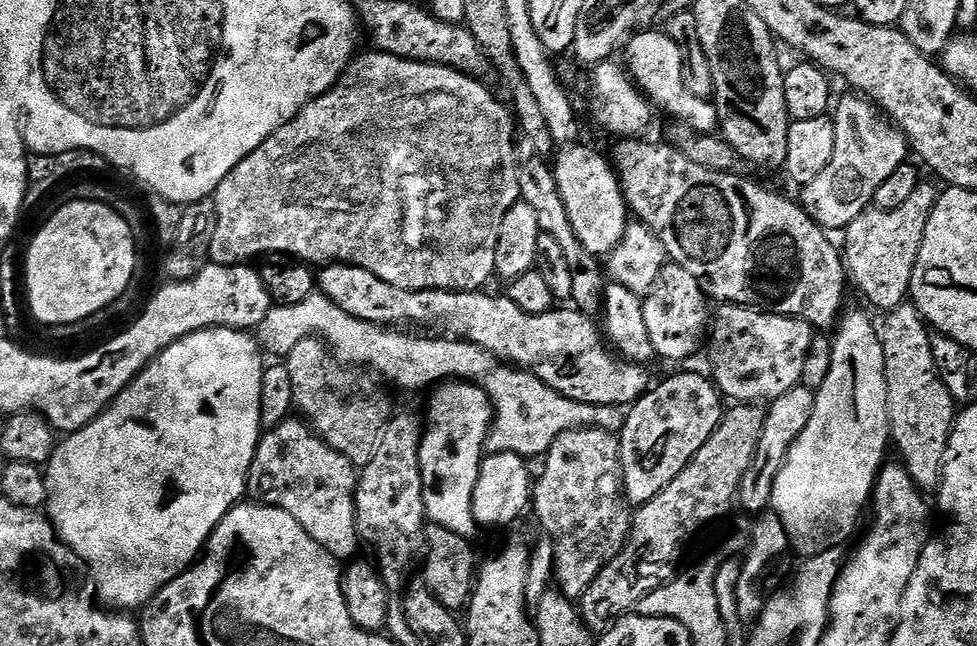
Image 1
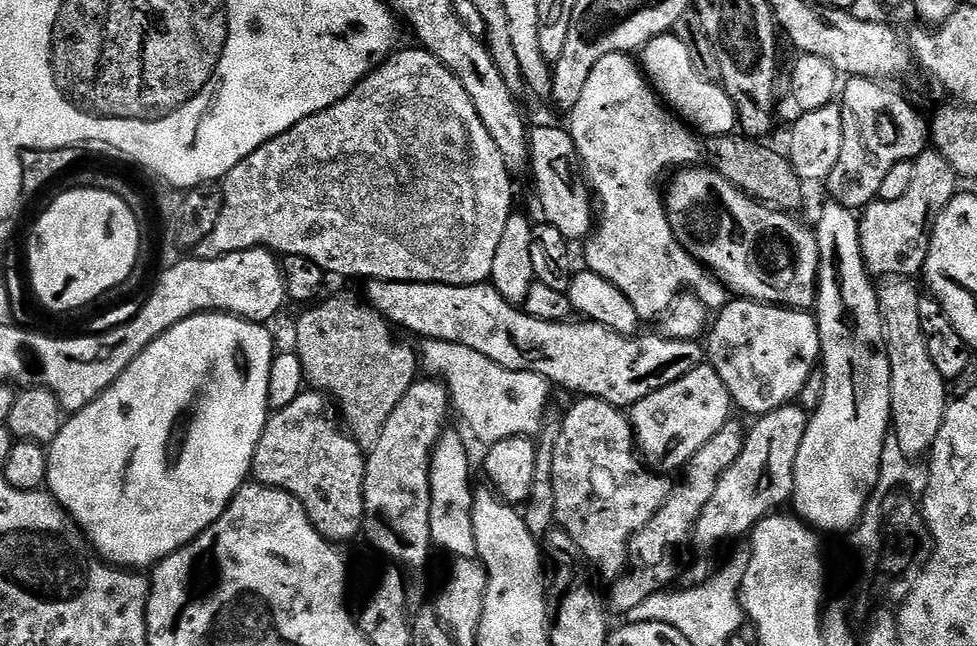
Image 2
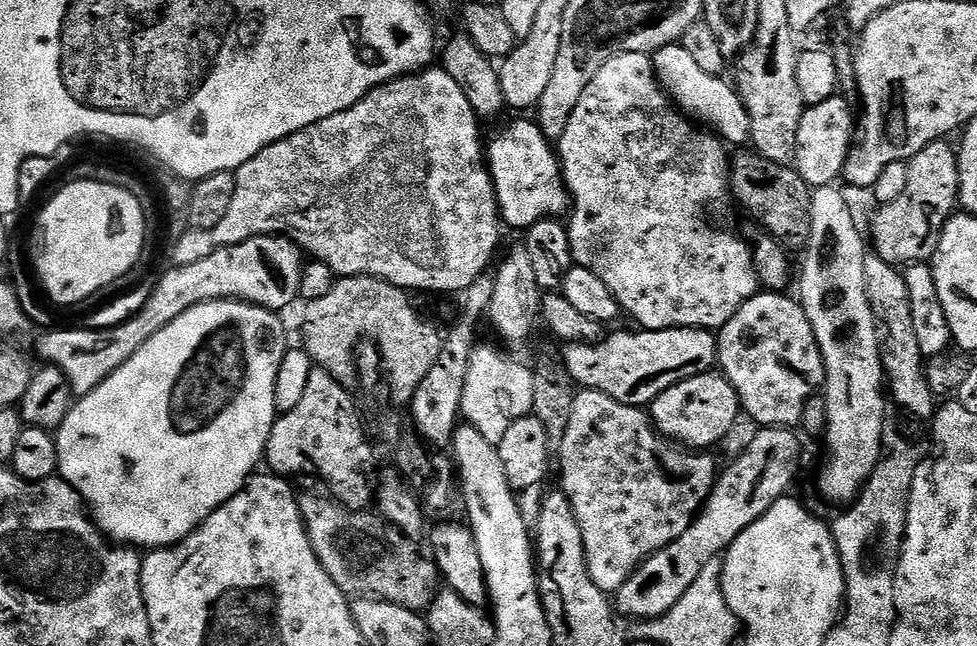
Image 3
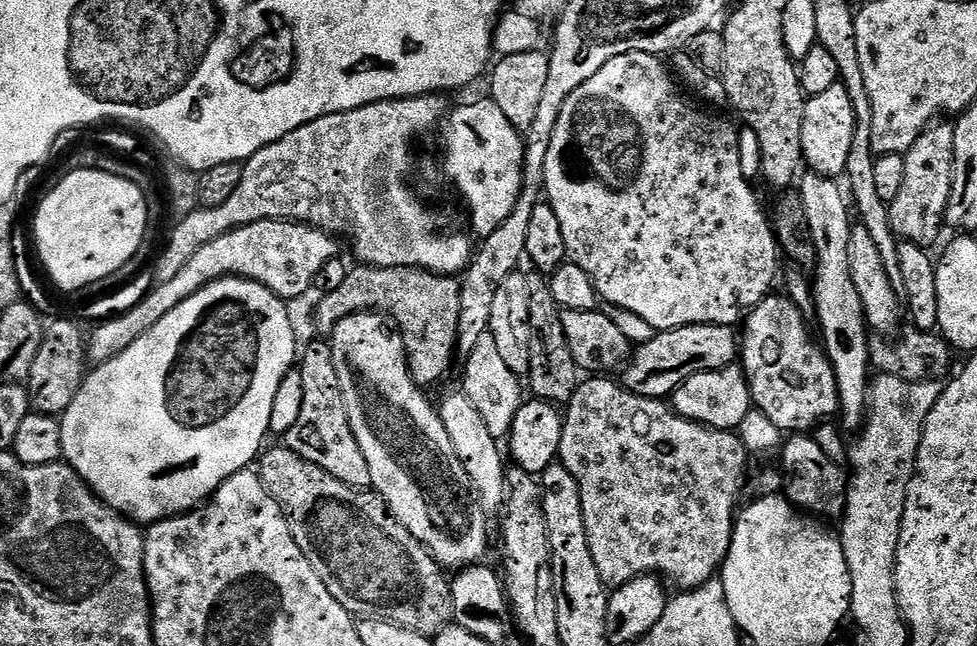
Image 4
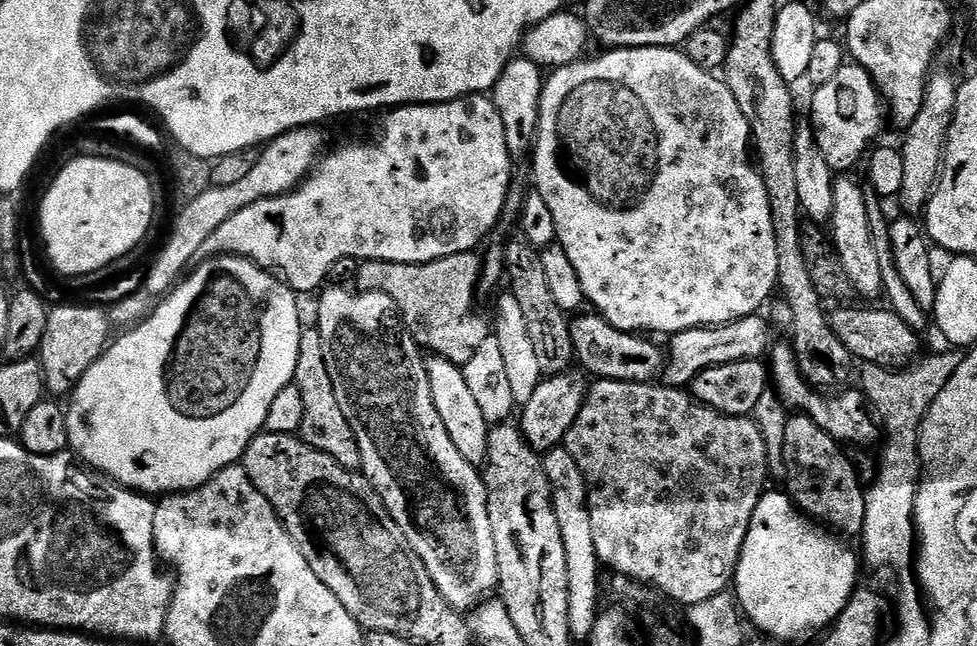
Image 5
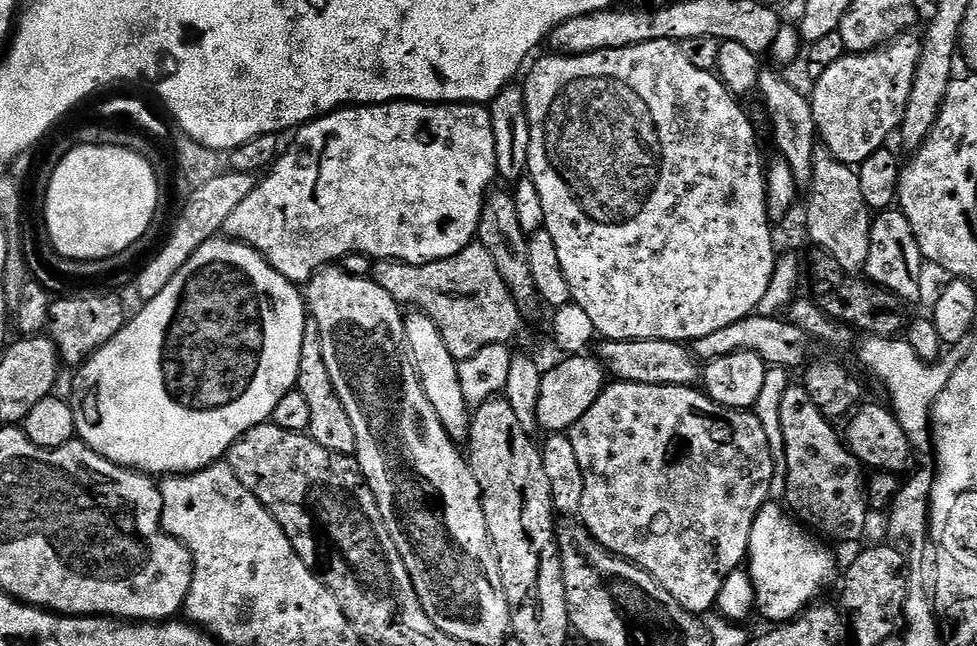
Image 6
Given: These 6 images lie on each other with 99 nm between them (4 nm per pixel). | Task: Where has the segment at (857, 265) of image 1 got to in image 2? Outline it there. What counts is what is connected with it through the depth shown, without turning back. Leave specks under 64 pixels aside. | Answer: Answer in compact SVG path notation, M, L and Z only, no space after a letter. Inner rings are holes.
M926 150L914 161L914 175L906 194L894 202L875 199L863 209L860 221L860 253L873 277L916 278L924 271L928 241L940 211L958 194L956 171L934 150Z

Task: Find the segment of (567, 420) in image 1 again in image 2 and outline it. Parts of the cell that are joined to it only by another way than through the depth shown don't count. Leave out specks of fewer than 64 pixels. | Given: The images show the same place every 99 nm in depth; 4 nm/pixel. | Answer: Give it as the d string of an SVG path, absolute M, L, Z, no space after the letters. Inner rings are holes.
M424 340L418 348L418 360L429 377L439 378L446 385L450 397L451 407L468 423L468 428L484 443L491 446L502 442L511 436L535 437L544 426L548 408L548 381L542 379L538 374L529 372L511 372L498 362L490 362L486 354L478 354L478 350L470 350L466 346L458 346L441 340Z

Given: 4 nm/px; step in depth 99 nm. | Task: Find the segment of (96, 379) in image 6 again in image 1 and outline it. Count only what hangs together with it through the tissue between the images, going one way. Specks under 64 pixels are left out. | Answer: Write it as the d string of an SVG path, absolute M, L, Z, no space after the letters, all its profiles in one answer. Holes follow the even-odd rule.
M207 328L174 342L149 362L99 416L95 416L86 427L65 435L53 450L44 477L48 491L46 515L60 533L61 540L71 546L88 565L90 575L98 585L99 599L105 605L116 610L143 609L175 576L179 576L191 564L196 563L209 536L222 522L224 515L241 503L248 486L248 471L256 453L256 443L262 435L260 399L262 374L266 367L259 343L248 336L251 335L247 331L235 328Z

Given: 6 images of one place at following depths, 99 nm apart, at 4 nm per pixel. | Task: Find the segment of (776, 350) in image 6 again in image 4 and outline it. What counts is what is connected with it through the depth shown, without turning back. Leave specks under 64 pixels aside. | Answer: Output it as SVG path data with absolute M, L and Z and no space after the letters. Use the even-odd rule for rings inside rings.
M691 324L674 330L656 332L641 348L633 351L622 369L626 390L639 396L671 397L672 391L686 378L706 370L722 370L737 363L740 341L735 327L727 324Z

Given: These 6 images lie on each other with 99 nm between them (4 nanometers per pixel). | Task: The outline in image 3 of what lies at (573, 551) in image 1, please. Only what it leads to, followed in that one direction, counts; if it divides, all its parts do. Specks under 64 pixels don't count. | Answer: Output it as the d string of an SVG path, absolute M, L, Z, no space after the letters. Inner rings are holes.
M587 390L576 393L558 459L559 487L566 498L570 498L570 506L574 506L574 518L584 539L584 555L588 557L588 572L601 586L623 584L649 556L686 534L718 479L718 467L712 454L689 450L660 435L644 408L635 408L601 392Z

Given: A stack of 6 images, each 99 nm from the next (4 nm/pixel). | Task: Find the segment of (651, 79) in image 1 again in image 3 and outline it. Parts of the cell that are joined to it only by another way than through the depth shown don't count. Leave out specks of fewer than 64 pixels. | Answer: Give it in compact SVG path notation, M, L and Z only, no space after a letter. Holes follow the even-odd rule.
M679 42L675 44L667 44L659 48L652 56L652 69L656 71L656 80L660 83L661 88L668 94L668 99L676 105L679 111L685 116L691 118L697 125L703 126L705 129L711 130L720 137L721 140L729 145L740 144L736 146L744 146L751 141L752 131L750 130L750 114L746 110L746 106L740 100L740 94L736 91L731 83L727 84L724 76L715 76L714 74L706 74L706 70L702 70L696 65L696 61L688 53Z

